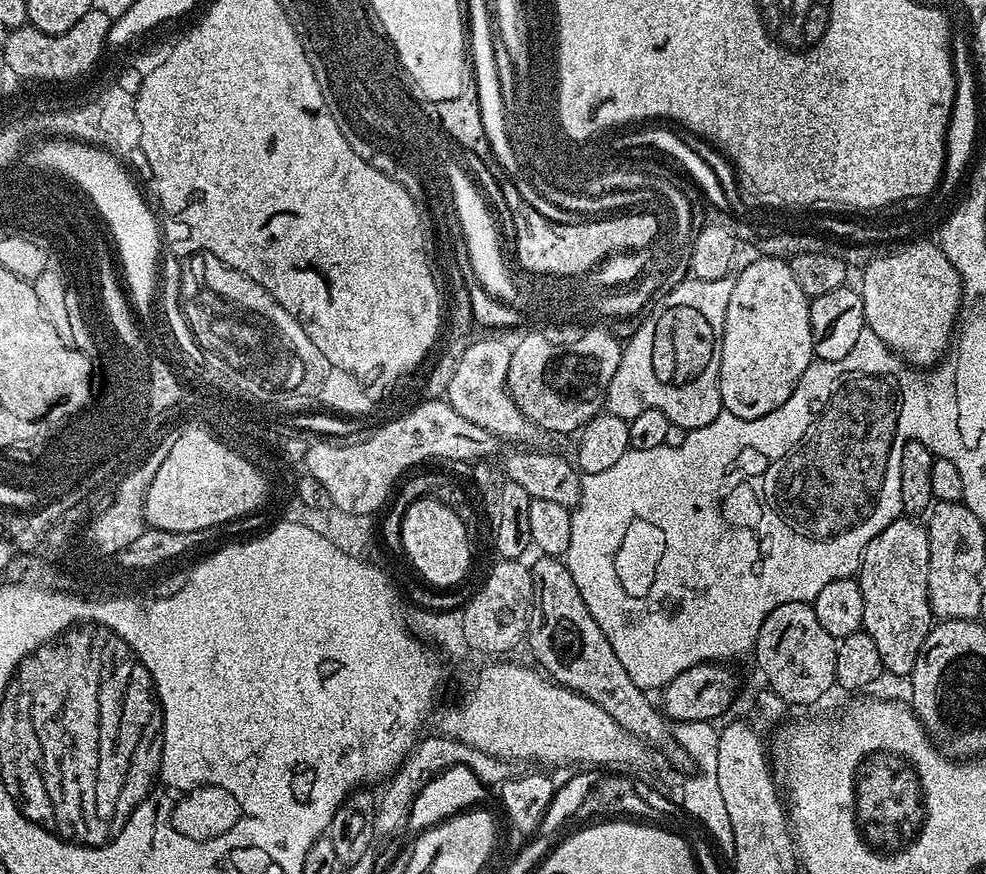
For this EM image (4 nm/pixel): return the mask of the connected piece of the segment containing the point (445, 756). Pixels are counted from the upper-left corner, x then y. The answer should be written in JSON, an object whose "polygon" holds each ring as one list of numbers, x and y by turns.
{"polygon":[[439,734,426,736,417,739,415,746,412,747,404,763,392,773,387,781,386,787,388,789,382,794,379,793,378,811,376,814,377,833,396,832,399,828,407,829,409,827,408,819,410,818,411,807,414,806,419,792,424,788,425,784,428,784,440,772,444,772,450,767,468,767,474,772,478,782,485,786,491,786,491,784,499,786,505,784,513,776,521,775,522,768,519,763,503,760,494,754,486,754,466,742,452,740,448,736]]}

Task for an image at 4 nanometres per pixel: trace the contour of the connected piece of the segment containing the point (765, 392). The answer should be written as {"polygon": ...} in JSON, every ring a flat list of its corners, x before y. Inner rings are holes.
{"polygon":[[756,258,735,277,730,302,726,306,726,322,720,355,720,402,723,411,738,418,753,420,762,418,786,398,796,388,802,374,812,365,812,335,808,317,809,297,794,282,791,263,784,258]]}

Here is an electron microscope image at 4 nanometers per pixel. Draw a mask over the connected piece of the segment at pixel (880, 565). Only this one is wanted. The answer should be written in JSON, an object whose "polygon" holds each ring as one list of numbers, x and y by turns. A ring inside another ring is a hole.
{"polygon":[[901,518,890,522,882,534,868,543,860,559,858,583,862,590,863,631,874,638,888,676,911,677,914,662,918,662,918,654,934,623,928,597,928,530,916,520,919,519]]}

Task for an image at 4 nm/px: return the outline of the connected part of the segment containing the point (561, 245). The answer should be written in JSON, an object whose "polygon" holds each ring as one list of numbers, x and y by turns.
{"polygon":[[643,211,644,212,636,212,633,216,624,216,628,214,608,214,603,218,584,218,576,225,560,225,558,222,551,221,550,218,543,217,540,213,537,216,524,216,524,220,520,220,520,216,516,216,516,222,511,226,514,229,514,234,516,234,516,238,514,238,514,245,520,250,520,260,522,260,522,256,524,256,522,252,524,252,524,250,528,250,528,248,530,248,530,250,536,250,536,248,538,248,538,250,550,250,550,256,548,256,546,252,542,252,542,254,540,254,542,258,536,258,536,252,534,252,534,258,532,258,532,254,530,254,530,260,534,260,534,262,524,262,524,264,528,264,528,268,540,268,540,272,581,272,583,269,588,269,588,265,592,264,593,261,598,260,599,256,604,255,604,251,610,250,623,253,647,249,649,245,653,243,651,240,654,239,655,236,658,236,658,233,660,232,660,224,657,217,653,216,651,211]]}

